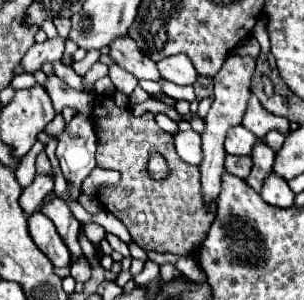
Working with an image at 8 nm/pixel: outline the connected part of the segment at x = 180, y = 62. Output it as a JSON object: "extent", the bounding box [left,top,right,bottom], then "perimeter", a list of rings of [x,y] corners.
{"extent":[158,55,198,85],"perimeter":[[[188,55],[164,57],[162,61],[158,61],[158,71],[166,81],[172,81],[176,85],[192,85],[198,77]]]}

